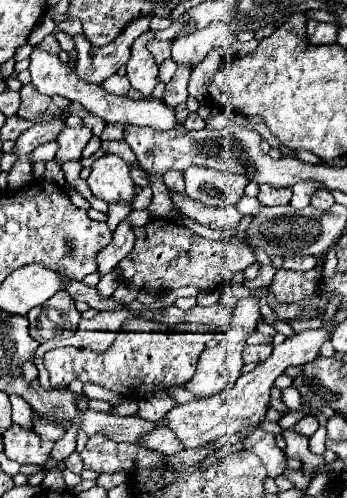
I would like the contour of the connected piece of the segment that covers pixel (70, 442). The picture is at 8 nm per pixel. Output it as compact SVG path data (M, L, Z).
M78 417L74 423L71 424L71 427L67 428L65 436L55 442L55 446L53 446L53 450L51 450L51 458L53 458L53 460L63 462L69 454L75 452L75 436L77 436L77 432L79 432L80 421L81 419Z

